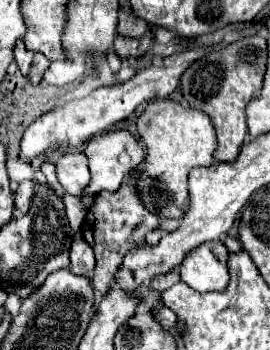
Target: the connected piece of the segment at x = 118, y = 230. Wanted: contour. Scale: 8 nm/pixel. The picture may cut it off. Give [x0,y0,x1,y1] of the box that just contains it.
[90,176,160,294]

